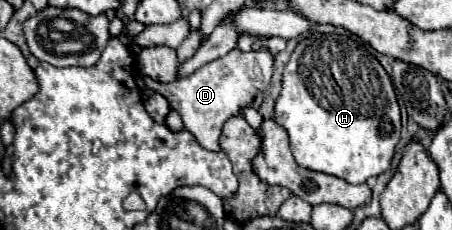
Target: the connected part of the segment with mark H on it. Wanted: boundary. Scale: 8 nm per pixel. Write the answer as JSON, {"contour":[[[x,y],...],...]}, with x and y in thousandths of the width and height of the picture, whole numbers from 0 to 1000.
{"contour":[[[690,143],[655,196],[628,291],[606,526],[637,578],[646,674],[664,726],[726,752],[770,796],[810,796],[814,770],[858,743],[885,613],[885,465],[858,317],[805,187],[743,143]]]}

